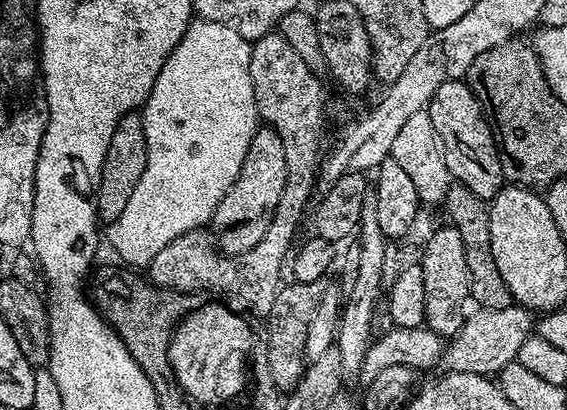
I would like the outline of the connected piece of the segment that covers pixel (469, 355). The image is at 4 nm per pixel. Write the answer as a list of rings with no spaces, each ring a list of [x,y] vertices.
[[[511,303],[503,309],[473,310],[475,313],[465,318],[460,331],[449,338],[441,356],[441,364],[448,373],[481,373],[483,375],[497,375],[504,367],[518,360],[520,347],[531,336],[532,326],[536,317],[524,306]]]

